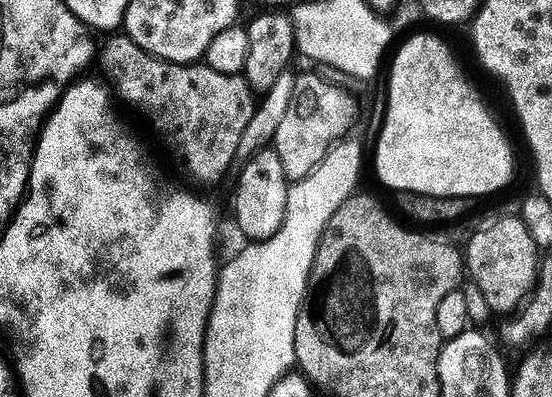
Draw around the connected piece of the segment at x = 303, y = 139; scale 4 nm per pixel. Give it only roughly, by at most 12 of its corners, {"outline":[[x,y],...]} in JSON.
{"outline":[[302,73],[272,142],[287,181],[312,175],[358,105]]}

